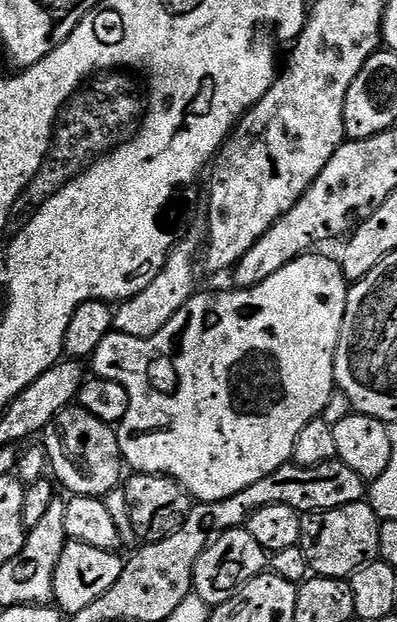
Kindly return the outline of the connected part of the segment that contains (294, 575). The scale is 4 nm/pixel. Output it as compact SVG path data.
M247 527L226 530L196 559L192 575L192 591L195 596L202 598L202 602L215 606L234 598L234 594L239 588L246 586L246 582L264 575L269 569L295 585L299 585L310 576L306 554L302 554L300 547L270 555L265 548L258 546L254 534L250 534Z

